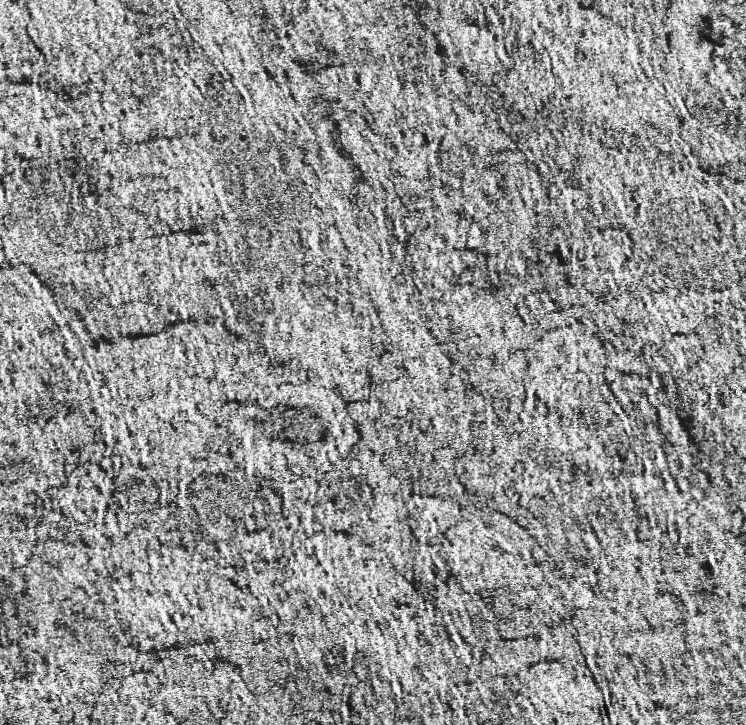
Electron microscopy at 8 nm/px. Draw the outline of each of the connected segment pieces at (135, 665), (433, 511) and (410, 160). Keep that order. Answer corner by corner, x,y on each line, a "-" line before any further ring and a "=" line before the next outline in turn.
139,651
135,661
129,665
133,671
151,671
153,665
157,663
157,659
151,655
151,653
145,653
145,651
=
411,495
405,499
407,527
419,543
435,543
449,529
457,505
445,497
=
405,131
395,143
395,171
409,183
419,181
429,169
427,145
421,133

